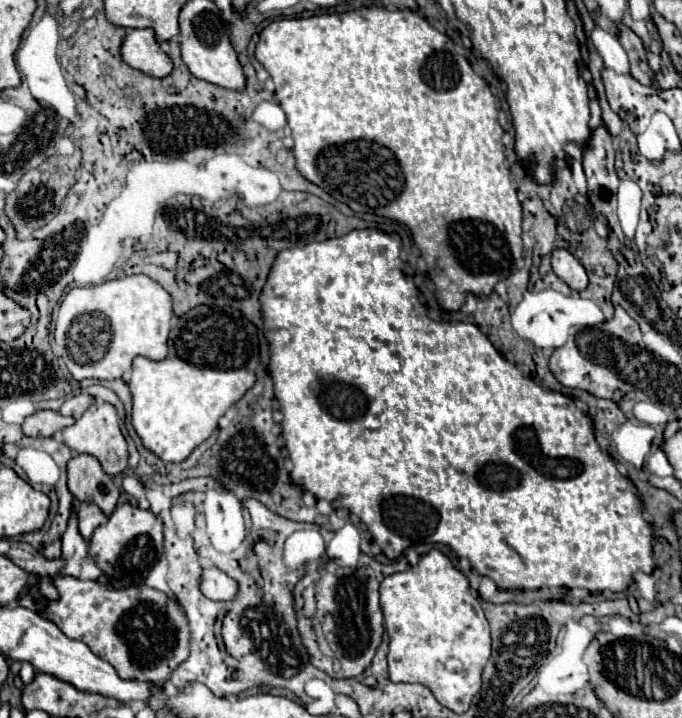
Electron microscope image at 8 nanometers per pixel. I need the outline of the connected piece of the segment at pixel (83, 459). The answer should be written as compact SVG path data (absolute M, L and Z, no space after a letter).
M75 455L67 463L69 491L77 501L95 503L105 515L111 515L119 503L119 487L113 477L107 475L101 463L93 455Z

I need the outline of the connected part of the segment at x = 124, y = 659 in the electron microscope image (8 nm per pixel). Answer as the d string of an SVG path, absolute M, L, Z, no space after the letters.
M55 575L51 577L51 583L55 585L59 597L53 601L45 601L41 615L45 619L51 619L67 637L83 641L97 657L111 663L121 679L145 681L151 683L153 687L161 687L171 677L171 673L189 657L191 631L189 631L185 609L167 593L151 589L147 585L115 589L99 581L91 581L91 579L85 581L71 575Z

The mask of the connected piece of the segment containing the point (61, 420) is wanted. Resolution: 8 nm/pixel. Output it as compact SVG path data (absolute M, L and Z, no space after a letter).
M37 411L35 415L25 419L23 433L29 437L51 437L53 433L63 431L73 423L73 417L65 417L59 411Z

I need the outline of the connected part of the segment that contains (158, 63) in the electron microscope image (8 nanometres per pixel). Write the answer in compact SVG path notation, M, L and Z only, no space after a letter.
M153 29L129 31L121 47L121 57L125 63L151 77L167 77L173 71L173 61L161 51Z

